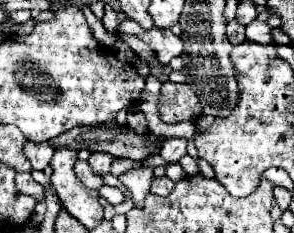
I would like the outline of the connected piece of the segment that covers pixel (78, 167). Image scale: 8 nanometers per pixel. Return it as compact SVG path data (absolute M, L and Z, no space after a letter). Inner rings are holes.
M77 160L75 164L75 174L77 178L91 190L99 190L103 186L103 178L97 176L91 168L89 168L89 162L83 162L83 160Z

